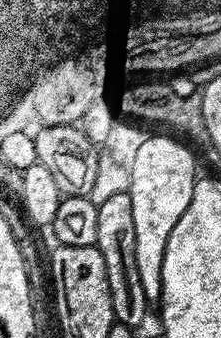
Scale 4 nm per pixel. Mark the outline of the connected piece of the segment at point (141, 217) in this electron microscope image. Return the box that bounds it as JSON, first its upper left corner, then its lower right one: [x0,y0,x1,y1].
[130,136,197,302]

